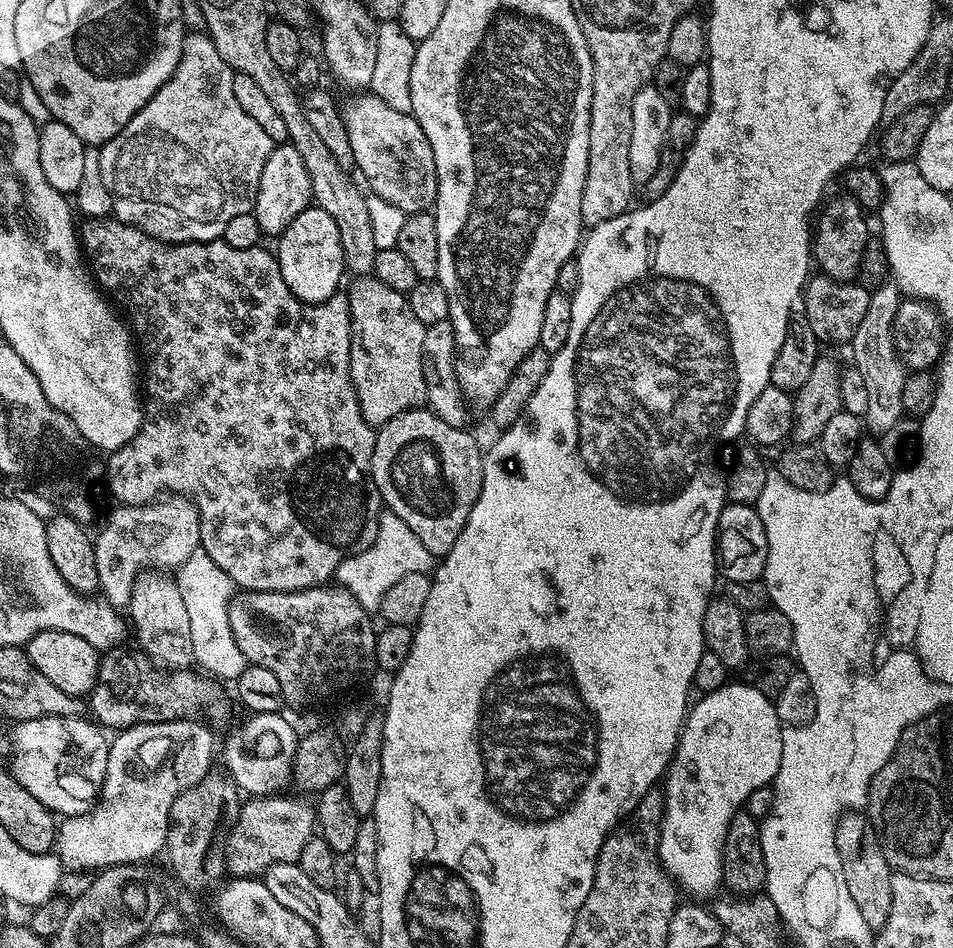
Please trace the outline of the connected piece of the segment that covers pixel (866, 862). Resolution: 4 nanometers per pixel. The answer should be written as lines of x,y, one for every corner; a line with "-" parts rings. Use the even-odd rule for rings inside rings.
846,814
841,817
836,828
836,845
842,858
842,874
845,875
846,886
849,887
850,898
858,905
862,918
873,932
880,930
890,916
893,902
894,869
886,862
886,854
882,854
880,839
876,836
872,823
864,814

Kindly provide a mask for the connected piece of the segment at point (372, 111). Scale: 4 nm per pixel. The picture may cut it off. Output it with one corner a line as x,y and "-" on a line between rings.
360,94
356,101
345,109
344,125
350,138
353,165
368,179
373,197
381,196
393,204
400,214
411,214
431,209
436,203
436,167
434,150
422,134
422,126
411,114
395,112
377,96

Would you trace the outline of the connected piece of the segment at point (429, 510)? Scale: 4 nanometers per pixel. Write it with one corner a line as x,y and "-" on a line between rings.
411,408
409,412
398,414
390,418
390,422
379,425
376,433
376,445
372,455
370,480
377,484
378,495
383,507
393,512
430,550
433,558
442,558
458,542
458,534
466,526
470,518
470,510
474,510
474,502
478,502
478,494
482,490
484,481
484,457
482,448
476,445
471,431
455,428
442,418
438,418
431,410

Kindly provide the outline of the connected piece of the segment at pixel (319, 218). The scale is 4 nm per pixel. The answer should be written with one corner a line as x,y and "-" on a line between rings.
315,206
302,210
302,214
286,226
277,244
280,245
274,248
274,255
280,264
282,278
286,278
286,286
290,286
298,299
308,304
321,304
341,291
340,279
346,276
342,238
338,226
334,226
334,218
330,218
326,210

